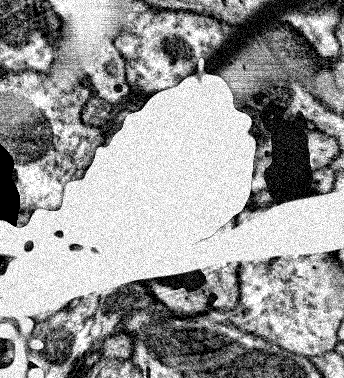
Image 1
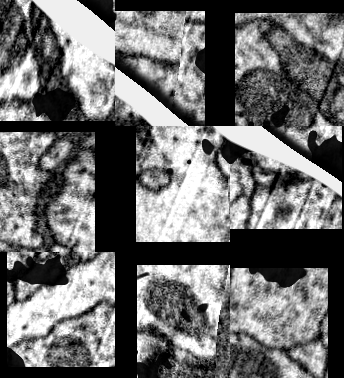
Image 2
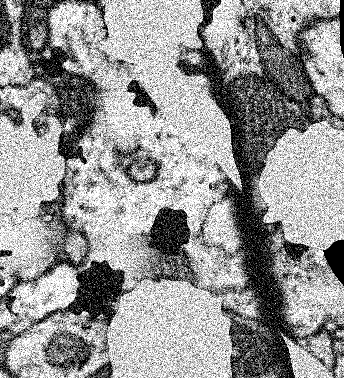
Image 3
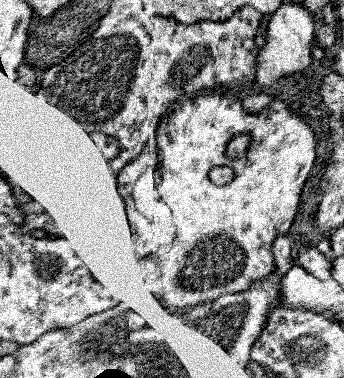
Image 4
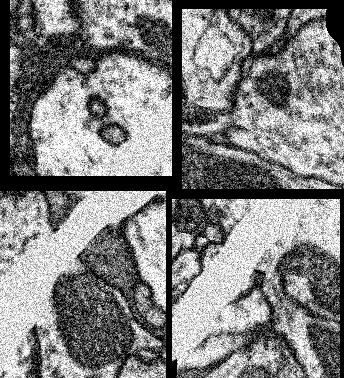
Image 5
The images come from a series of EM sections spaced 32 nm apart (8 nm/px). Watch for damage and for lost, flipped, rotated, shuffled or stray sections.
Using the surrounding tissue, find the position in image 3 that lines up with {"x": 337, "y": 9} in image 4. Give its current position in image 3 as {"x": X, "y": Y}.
{"x": 23, "y": 10}

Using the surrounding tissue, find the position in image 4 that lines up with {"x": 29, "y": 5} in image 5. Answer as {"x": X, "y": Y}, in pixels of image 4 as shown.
{"x": 312, "y": 39}

